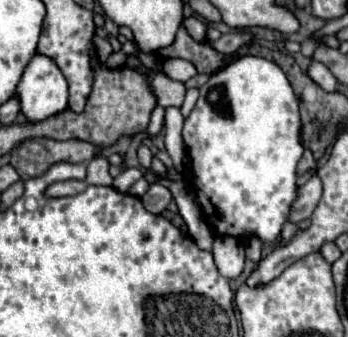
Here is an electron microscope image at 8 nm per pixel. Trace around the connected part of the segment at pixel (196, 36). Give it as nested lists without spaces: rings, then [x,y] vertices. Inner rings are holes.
[[[195,16],[187,18],[187,20],[185,20],[185,28],[187,28],[187,32],[189,32],[189,36],[191,36],[193,40],[205,40],[207,26],[205,26],[199,18],[195,18]]]

